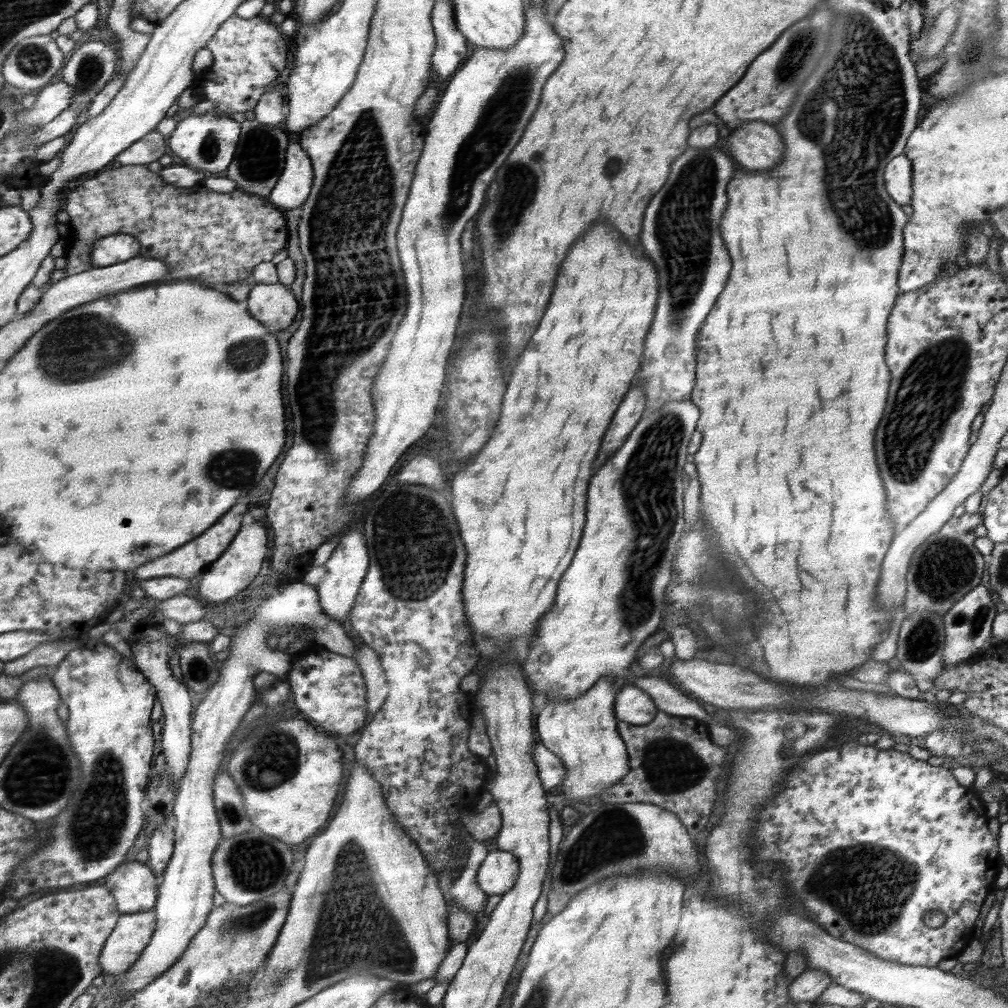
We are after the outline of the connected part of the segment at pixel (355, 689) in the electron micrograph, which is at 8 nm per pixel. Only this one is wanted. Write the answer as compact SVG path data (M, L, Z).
M324 648L316 654L302 653L288 660L290 671L285 679L292 685L294 704L306 715L306 721L320 726L324 732L346 738L366 726L366 685L362 671L353 658Z

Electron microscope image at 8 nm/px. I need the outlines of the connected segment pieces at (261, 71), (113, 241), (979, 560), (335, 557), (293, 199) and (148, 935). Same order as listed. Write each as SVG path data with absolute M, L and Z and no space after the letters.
M232 16L216 30L205 46L213 54L212 64L196 78L193 90L199 101L214 102L222 114L255 110L264 88L286 68L288 50L276 25L256 18Z
M116 234L100 240L100 246L96 246L96 266L110 266L116 262L124 262L128 258L134 258L140 252L138 240L134 240L128 234Z
M982 508L976 513L950 517L938 532L929 536L916 548L907 572L907 593L904 608L907 614L929 610L944 615L969 590L980 585L986 557L975 547L976 526L983 524Z
M350 530L344 534L342 540L338 540L328 560L321 566L309 568L302 581L311 583L319 591L319 603L323 607L324 614L332 620L347 623L369 569L370 558L366 550L366 540L358 530Z
M294 138L294 142L290 142L288 145L285 154L285 169L267 197L274 206L281 206L282 209L292 209L298 212L302 204L307 201L311 189L314 188L315 171L310 155L303 149L302 144L296 144L296 140L297 138Z
M154 910L122 914L98 958L104 972L116 977L128 972L151 942L157 925Z

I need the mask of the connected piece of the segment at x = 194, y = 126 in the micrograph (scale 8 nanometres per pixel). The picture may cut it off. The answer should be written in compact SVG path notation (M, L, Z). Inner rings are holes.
M203 114L182 119L176 129L168 136L168 142L172 142L170 154L178 158L179 163L188 164L196 170L206 172L206 176L214 177L223 174L236 152L236 145L240 140L241 126L236 120L224 116L212 116Z

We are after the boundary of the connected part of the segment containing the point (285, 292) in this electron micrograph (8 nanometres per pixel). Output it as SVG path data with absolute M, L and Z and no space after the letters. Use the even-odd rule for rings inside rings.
M257 282L245 301L247 309L261 323L272 325L276 330L288 328L298 312L293 292L280 283Z

